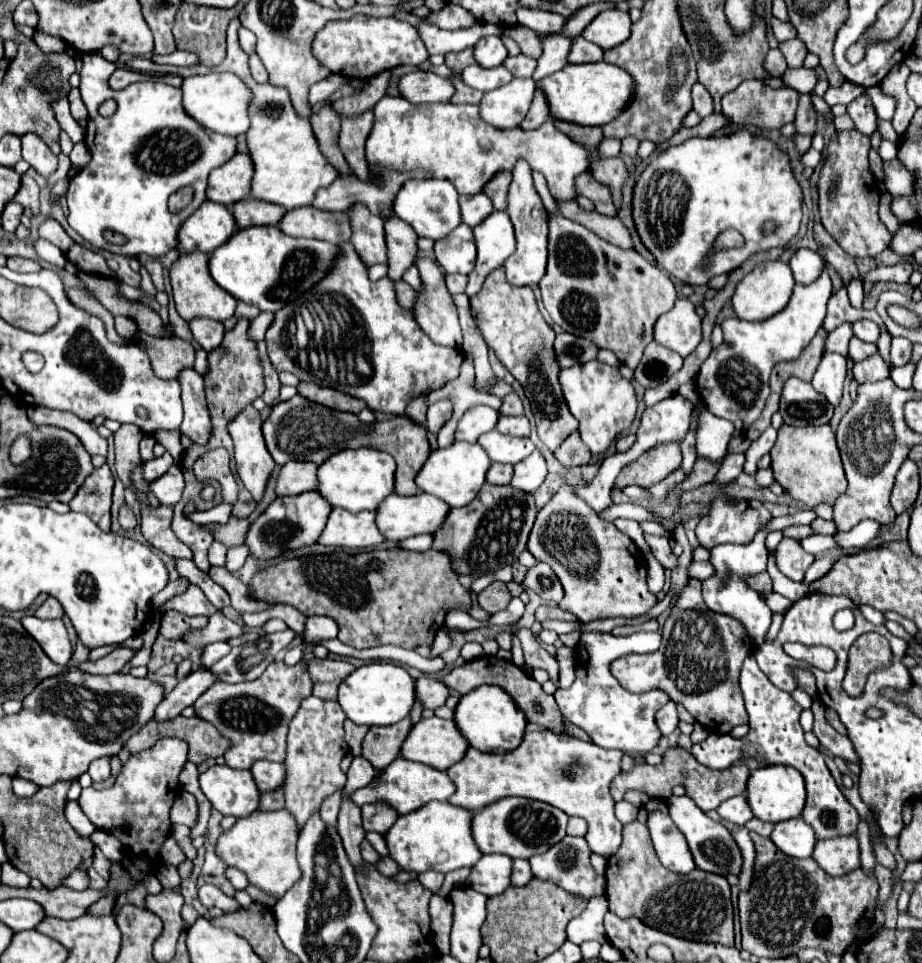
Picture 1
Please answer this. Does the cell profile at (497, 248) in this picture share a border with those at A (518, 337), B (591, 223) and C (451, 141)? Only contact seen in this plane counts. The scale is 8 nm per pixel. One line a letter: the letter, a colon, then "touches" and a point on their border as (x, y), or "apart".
A: touches (485, 280)
B: apart
C: apart

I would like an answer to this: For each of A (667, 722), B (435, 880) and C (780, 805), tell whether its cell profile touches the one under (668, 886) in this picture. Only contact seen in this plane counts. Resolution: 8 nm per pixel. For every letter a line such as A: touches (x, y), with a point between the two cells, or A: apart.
A: apart
B: apart
C: apart

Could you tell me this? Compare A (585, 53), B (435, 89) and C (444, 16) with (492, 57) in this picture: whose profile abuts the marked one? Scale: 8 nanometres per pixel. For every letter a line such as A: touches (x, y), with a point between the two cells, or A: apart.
A: apart
B: apart
C: apart

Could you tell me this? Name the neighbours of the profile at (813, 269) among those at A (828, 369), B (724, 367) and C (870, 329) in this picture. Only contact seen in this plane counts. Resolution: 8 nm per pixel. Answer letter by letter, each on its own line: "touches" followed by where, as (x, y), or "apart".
A: apart
B: touches (812, 281)
C: apart

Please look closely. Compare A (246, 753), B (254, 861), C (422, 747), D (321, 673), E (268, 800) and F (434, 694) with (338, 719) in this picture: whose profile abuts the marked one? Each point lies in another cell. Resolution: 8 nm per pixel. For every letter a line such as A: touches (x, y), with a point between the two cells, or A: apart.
A: touches (289, 724)
B: touches (293, 815)
C: apart
D: touches (323, 698)
E: touches (284, 797)
F: apart

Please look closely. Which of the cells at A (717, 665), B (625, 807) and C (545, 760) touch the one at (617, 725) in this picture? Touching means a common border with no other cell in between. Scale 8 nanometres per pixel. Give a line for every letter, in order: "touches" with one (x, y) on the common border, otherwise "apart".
A: touches (638, 653)
B: apart
C: touches (609, 748)

